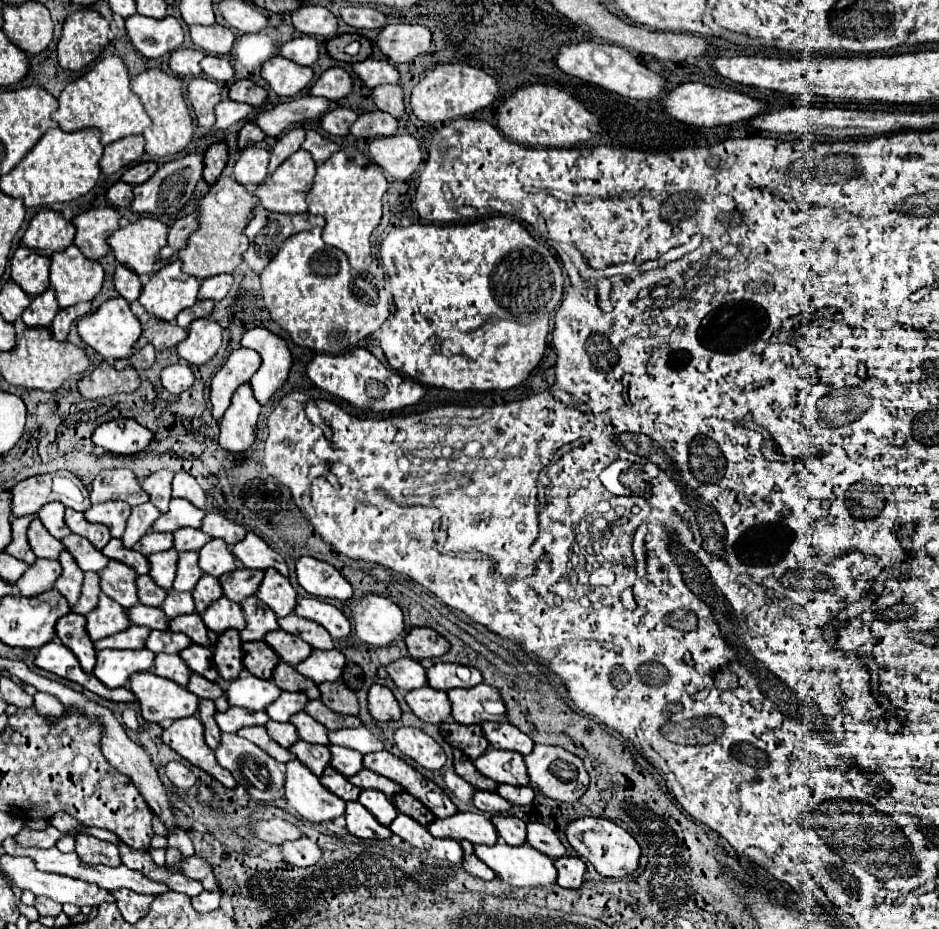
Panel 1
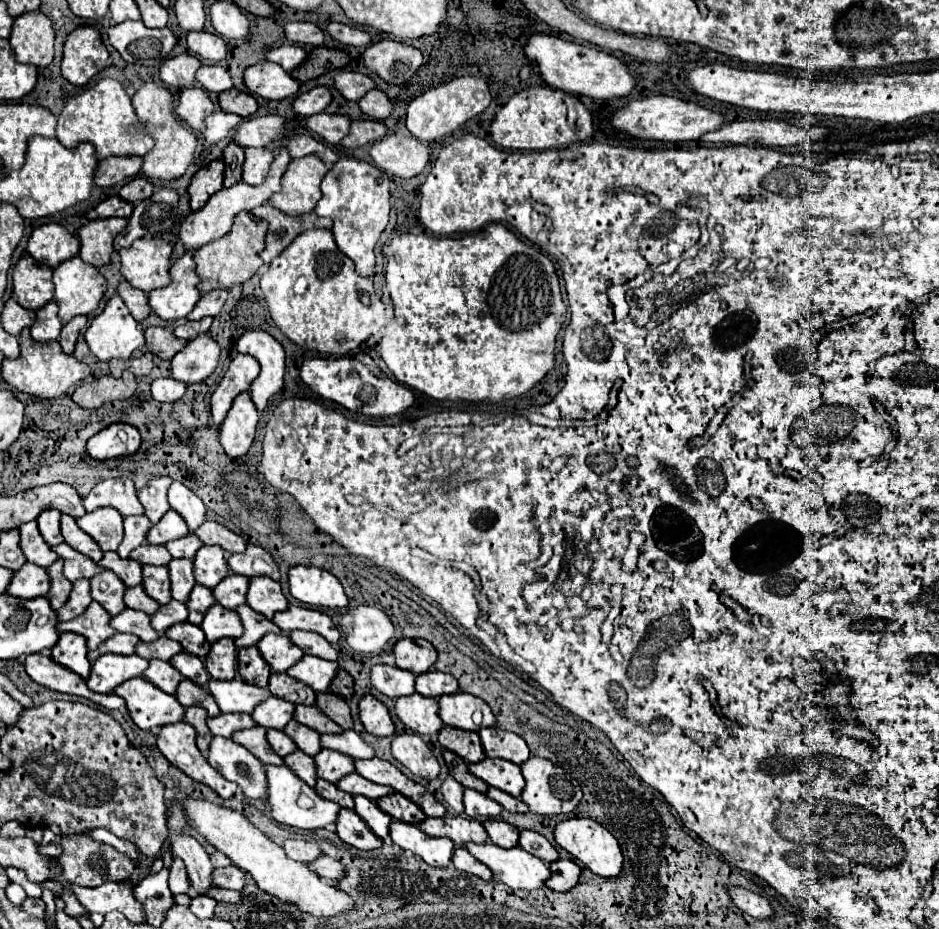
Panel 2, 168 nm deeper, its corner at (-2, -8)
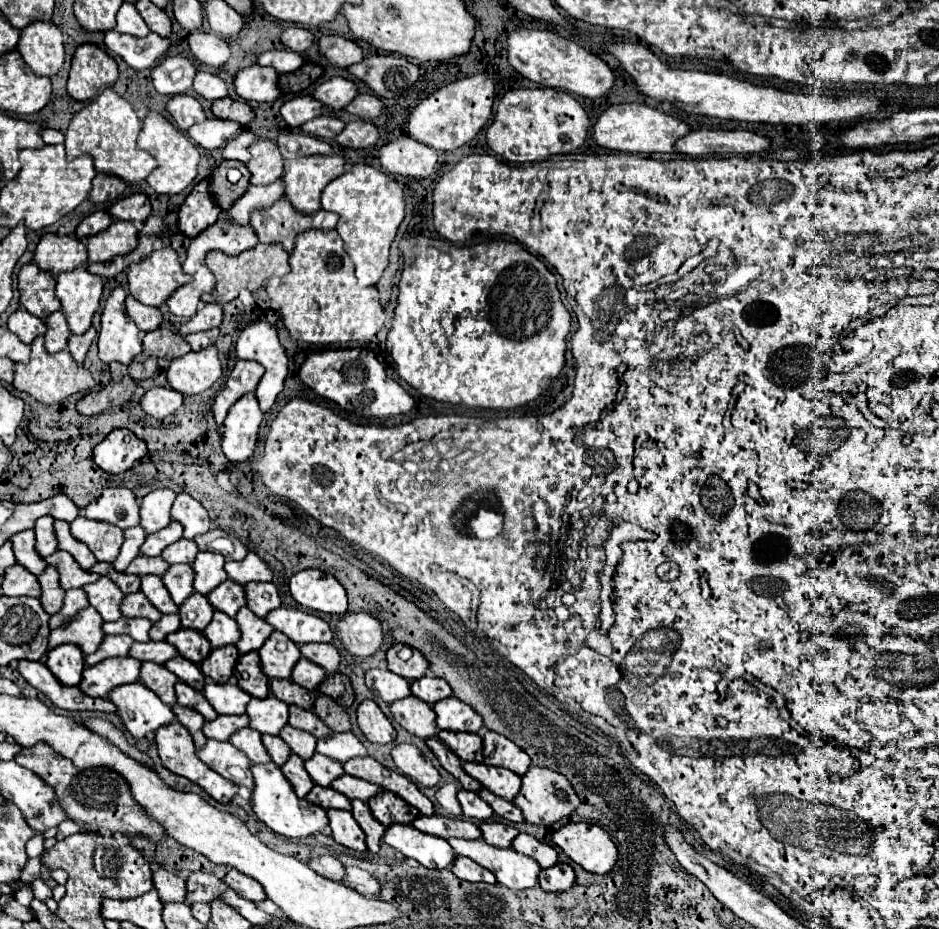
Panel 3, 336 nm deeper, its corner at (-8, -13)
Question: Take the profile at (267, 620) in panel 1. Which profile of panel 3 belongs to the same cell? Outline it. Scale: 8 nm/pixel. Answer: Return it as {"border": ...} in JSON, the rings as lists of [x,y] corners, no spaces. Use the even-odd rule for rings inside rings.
{"border":[[[241,608],[235,616],[239,630],[241,630],[241,640],[237,642],[239,654],[247,654],[251,650],[259,650],[263,642],[271,636],[273,626],[267,624],[263,618],[257,618],[249,608]]]}

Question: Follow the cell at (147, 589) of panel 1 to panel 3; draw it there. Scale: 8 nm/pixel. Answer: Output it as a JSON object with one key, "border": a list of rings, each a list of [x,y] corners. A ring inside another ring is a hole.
{"border":[[[135,592],[135,594],[125,596],[123,604],[121,604],[121,612],[123,612],[123,616],[129,616],[129,618],[143,616],[151,622],[157,622],[163,616],[161,612],[157,612],[157,608],[153,608],[153,604],[149,604],[149,600],[145,600],[143,592]]]}

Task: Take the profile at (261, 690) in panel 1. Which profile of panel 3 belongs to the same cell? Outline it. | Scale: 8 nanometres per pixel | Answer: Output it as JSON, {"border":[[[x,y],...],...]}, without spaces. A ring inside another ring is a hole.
{"border":[[[207,682],[203,688],[203,696],[219,714],[243,714],[251,696],[243,692],[237,684],[213,684]]]}

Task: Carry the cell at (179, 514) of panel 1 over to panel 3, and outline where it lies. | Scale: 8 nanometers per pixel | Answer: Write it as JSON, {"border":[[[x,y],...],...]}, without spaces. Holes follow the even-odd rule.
{"border":[[[173,520],[167,528],[159,530],[157,534],[149,534],[147,536],[145,544],[141,546],[141,554],[145,554],[145,556],[159,556],[163,552],[163,548],[167,548],[173,542],[177,542],[181,536],[183,536],[183,528],[181,528],[181,524],[177,524]]]}

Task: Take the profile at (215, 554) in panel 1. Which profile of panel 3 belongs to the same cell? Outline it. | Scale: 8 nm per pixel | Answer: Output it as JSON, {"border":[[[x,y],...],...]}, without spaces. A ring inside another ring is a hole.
{"border":[[[199,552],[193,570],[195,570],[195,582],[193,588],[199,594],[209,594],[215,590],[219,584],[227,580],[227,572],[223,570],[225,558],[221,554],[211,554],[211,552]]]}

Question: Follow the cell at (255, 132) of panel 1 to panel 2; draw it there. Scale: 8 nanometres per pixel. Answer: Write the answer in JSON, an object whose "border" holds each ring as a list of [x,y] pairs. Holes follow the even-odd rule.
{"border":[[[229,143],[223,149],[223,163],[225,163],[225,173],[223,173],[223,187],[231,187],[241,181],[241,165],[245,159],[245,149],[235,147],[235,143]]]}

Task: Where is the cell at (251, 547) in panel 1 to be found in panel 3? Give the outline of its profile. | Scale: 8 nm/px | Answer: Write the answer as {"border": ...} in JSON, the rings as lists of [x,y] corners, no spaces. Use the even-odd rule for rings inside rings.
{"border":[[[247,552],[245,560],[241,562],[227,562],[225,572],[229,578],[237,584],[247,584],[247,582],[271,582],[273,580],[273,570],[269,564],[259,558],[255,552]]]}

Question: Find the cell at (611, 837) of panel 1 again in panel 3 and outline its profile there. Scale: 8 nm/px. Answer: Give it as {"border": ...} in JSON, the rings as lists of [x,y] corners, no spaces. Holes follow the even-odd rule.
{"border":[[[571,822],[553,834],[553,842],[579,866],[591,874],[607,874],[619,858],[609,834],[587,822]]]}

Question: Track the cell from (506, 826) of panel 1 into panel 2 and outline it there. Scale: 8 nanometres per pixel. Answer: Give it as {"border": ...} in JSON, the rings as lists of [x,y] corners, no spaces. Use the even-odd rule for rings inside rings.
{"border":[[[485,819],[483,821],[483,827],[489,835],[489,839],[499,845],[499,847],[505,847],[505,849],[511,849],[517,845],[517,839],[519,839],[519,829],[505,823],[505,821],[497,821],[497,819]]]}

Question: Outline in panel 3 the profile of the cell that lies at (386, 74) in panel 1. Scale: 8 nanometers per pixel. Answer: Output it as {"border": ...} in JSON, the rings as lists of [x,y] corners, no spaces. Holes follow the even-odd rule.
{"border":[[[337,76],[337,78],[331,78],[323,84],[319,84],[315,88],[313,96],[317,100],[321,100],[323,104],[339,110],[339,108],[345,108],[349,102],[353,102],[355,96],[359,96],[359,86],[353,80]]]}

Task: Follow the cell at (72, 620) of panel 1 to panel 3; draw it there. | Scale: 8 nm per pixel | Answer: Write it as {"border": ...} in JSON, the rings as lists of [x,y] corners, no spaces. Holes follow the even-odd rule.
{"border":[[[63,644],[47,652],[47,668],[65,686],[77,686],[85,670],[85,654],[73,644]]]}

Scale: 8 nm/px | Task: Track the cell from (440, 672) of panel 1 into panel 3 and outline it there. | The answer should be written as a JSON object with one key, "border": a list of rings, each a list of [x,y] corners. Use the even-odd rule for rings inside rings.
{"border":[[[423,676],[419,680],[411,682],[411,692],[413,696],[417,696],[419,700],[427,702],[427,704],[435,704],[443,698],[453,696],[453,690],[449,688],[449,684],[441,678],[433,678],[433,676]]]}

